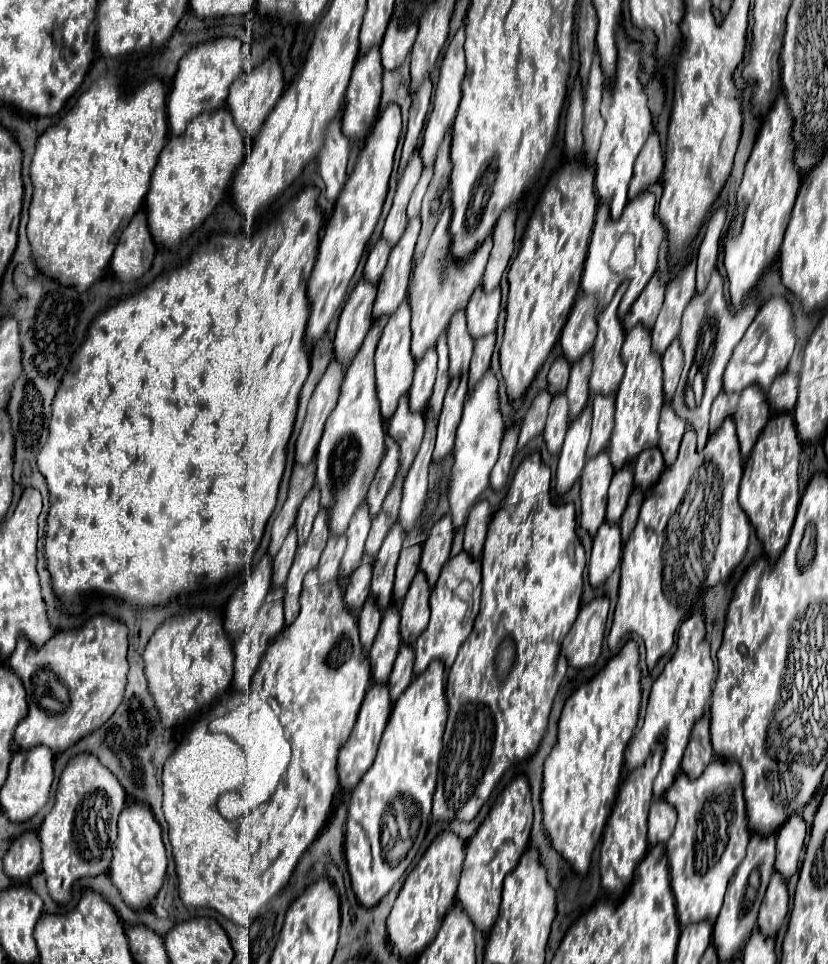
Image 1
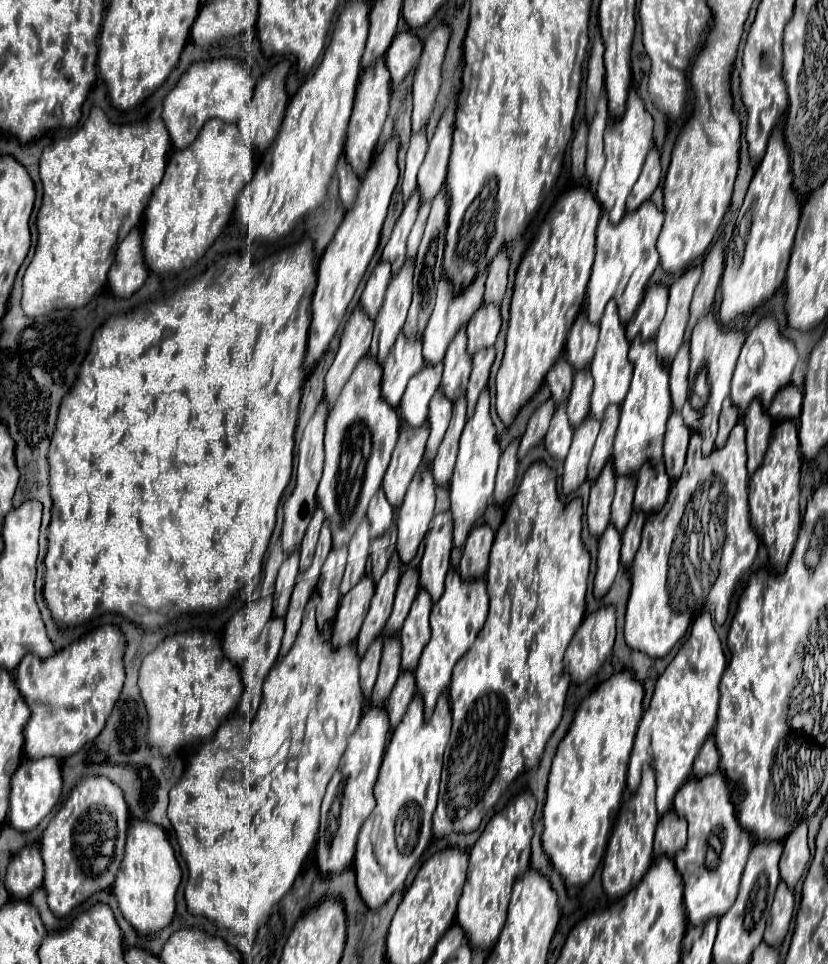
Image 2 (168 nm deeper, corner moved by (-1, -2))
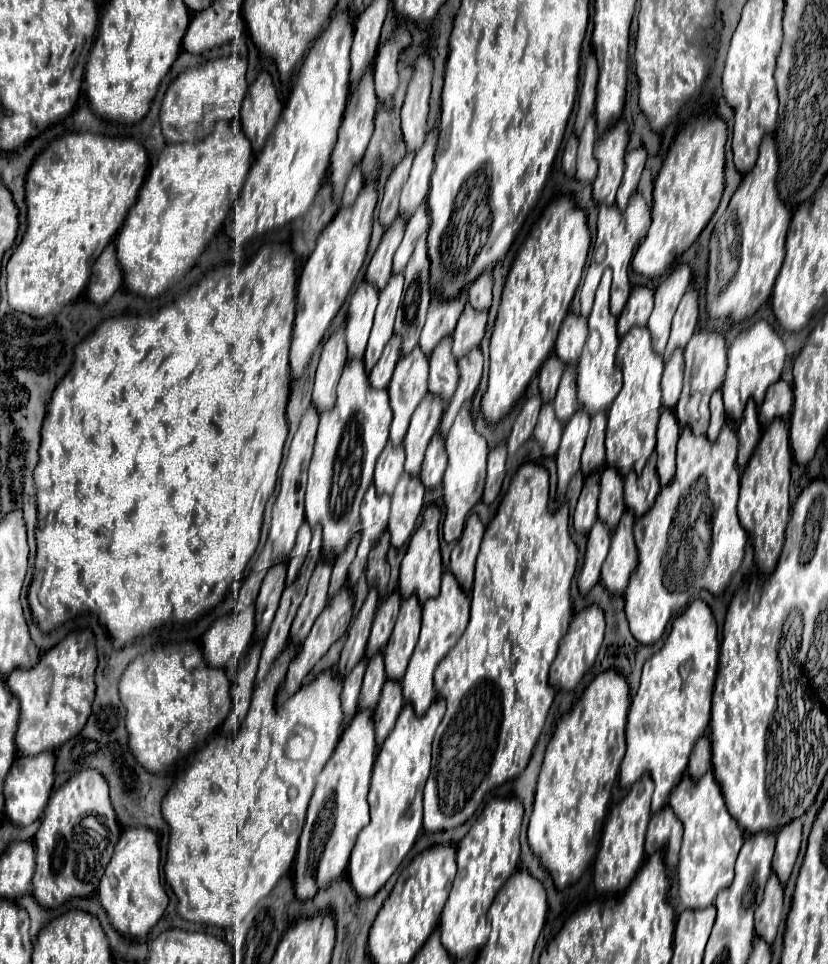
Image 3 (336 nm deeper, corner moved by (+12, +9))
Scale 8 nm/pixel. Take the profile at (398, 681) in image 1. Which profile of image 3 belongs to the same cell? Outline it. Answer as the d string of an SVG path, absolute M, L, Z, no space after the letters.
M387 680L377 708L373 710L373 720L375 720L375 732L377 732L377 744L381 746L387 734L393 730L395 720L403 708L403 692L401 692L401 682L399 680Z

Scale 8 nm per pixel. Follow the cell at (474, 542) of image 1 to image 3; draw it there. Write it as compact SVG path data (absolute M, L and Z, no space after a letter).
M471 514L465 522L465 530L457 542L457 546L451 552L451 572L457 578L457 582L463 586L463 590L471 592L473 588L473 570L475 570L475 558L479 552L479 544L483 538L485 526L479 520L477 514Z

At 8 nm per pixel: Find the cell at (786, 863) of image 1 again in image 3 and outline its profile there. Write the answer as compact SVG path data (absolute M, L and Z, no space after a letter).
M801 820L789 822L777 836L775 856L773 856L773 870L781 878L781 884L789 880L789 874L795 866L797 854L801 848Z

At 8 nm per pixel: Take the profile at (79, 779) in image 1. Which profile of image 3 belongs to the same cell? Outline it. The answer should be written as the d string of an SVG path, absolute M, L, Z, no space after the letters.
M85 768L71 776L49 796L41 826L33 838L37 854L33 876L35 900L43 908L55 908L73 896L95 894L119 836L121 826L109 800L105 776L95 768Z

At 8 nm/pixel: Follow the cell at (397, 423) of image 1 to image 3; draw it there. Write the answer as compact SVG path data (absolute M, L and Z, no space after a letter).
M387 444L375 464L375 488L377 494L391 494L399 476L403 474L405 452L403 446Z

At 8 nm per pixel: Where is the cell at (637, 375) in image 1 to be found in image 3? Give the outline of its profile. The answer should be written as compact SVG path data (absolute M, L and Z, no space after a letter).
M647 328L629 330L617 348L617 360L623 372L623 388L613 400L609 408L607 422L607 466L617 466L625 476L633 468L643 468L651 452L655 450L655 428L661 414L661 372L663 372L663 356L653 352L651 334Z

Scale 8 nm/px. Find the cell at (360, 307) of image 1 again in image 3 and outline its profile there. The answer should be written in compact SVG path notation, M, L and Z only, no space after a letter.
M343 322L331 338L325 342L321 356L319 356L319 366L315 374L315 388L313 388L313 404L317 410L329 410L333 408L335 402L335 388L341 376L341 370L347 362L347 346L345 346L345 326Z

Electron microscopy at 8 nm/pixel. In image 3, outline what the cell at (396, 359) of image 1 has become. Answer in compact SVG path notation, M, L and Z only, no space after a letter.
M393 334L393 338L387 342L379 362L375 364L375 368L369 374L369 382L375 390L389 386L389 380L393 376L393 370L395 370L395 364L399 358L401 358L401 338L397 338L397 334Z

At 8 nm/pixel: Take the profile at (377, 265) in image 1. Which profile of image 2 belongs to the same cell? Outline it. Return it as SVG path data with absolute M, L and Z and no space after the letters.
M380 261L376 265L376 269L372 271L368 283L366 283L366 289L360 297L360 307L362 311L374 319L378 315L378 309L382 307L382 301L384 301L384 293L386 293L386 287L388 287L388 281L390 281L392 273L390 273L390 263L386 261Z

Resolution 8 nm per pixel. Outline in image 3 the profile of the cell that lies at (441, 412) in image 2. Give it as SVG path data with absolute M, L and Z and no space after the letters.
M427 394L421 400L421 404L417 406L417 410L411 418L407 436L403 440L405 454L407 454L407 460L405 460L407 474L419 474L425 448L427 448L433 432L437 430L441 416L443 416L443 400L435 394Z

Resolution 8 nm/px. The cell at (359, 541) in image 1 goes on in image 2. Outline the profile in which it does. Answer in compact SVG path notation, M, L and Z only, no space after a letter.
M362 521L348 545L348 565L346 565L346 573L340 587L342 595L348 593L364 577L366 561L368 561L368 547L370 547L370 523Z

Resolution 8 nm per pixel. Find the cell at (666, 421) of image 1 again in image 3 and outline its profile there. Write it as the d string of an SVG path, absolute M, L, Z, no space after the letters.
M663 408L659 426L657 426L657 474L661 478L661 486L665 486L675 474L675 446L679 438L679 424L673 410Z

